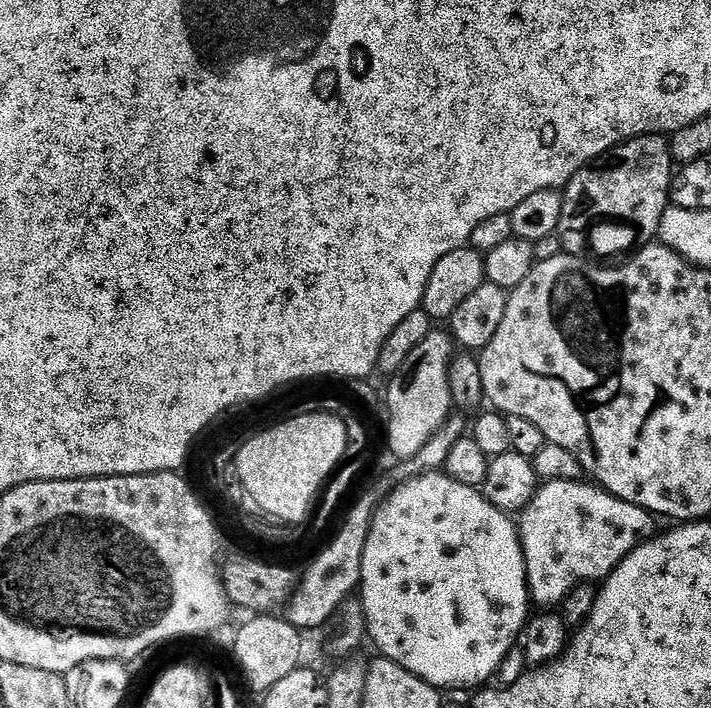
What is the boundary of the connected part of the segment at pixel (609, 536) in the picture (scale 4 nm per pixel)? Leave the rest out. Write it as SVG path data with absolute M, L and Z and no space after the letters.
M550 480L541 483L536 496L518 516L518 531L523 542L526 572L528 574L528 595L533 605L542 604L543 609L563 605L572 591L585 582L603 582L612 569L646 540L657 535L657 517L637 504L619 500L599 486L584 484L577 480Z

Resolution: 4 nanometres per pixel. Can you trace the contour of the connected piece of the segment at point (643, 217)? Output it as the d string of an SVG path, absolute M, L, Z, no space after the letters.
M663 135L637 136L636 139L615 149L610 159L604 163L576 172L563 189L564 210L558 235L563 240L565 253L584 254L587 253L584 252L587 248L593 248L600 256L616 256L619 252L631 253L657 239L662 214L666 214L670 207L670 197L674 192L674 161L669 141Z

